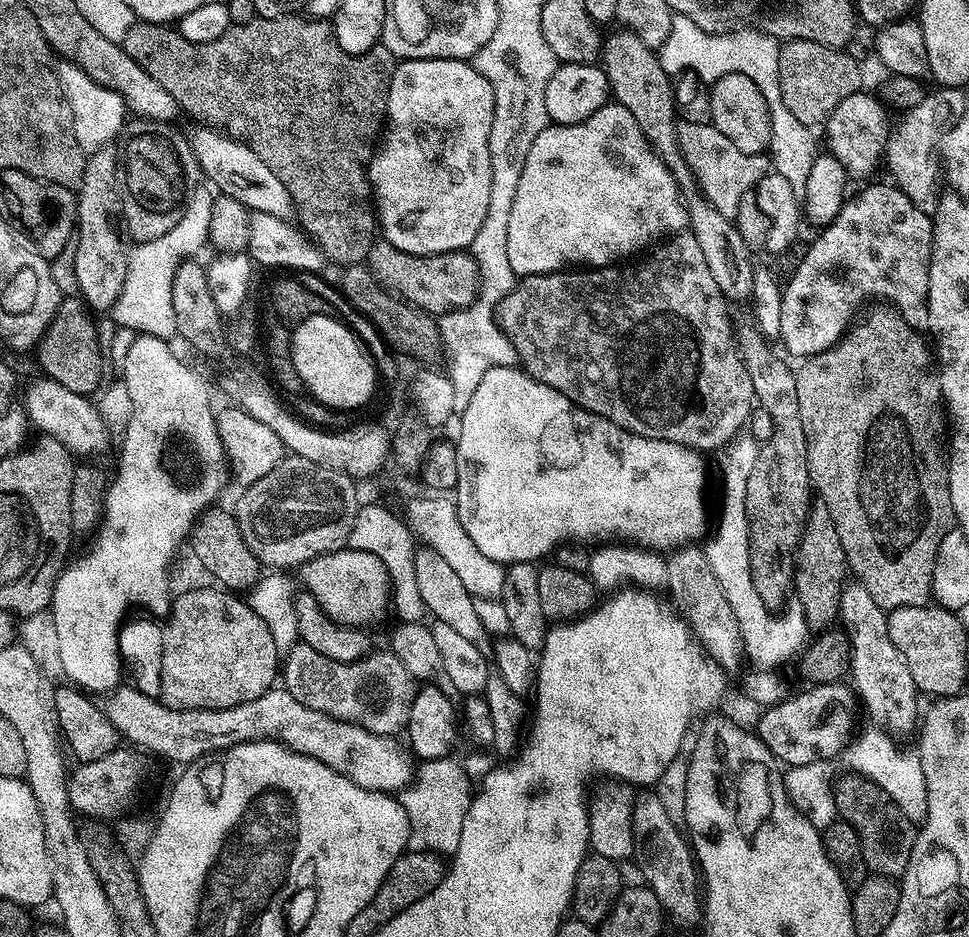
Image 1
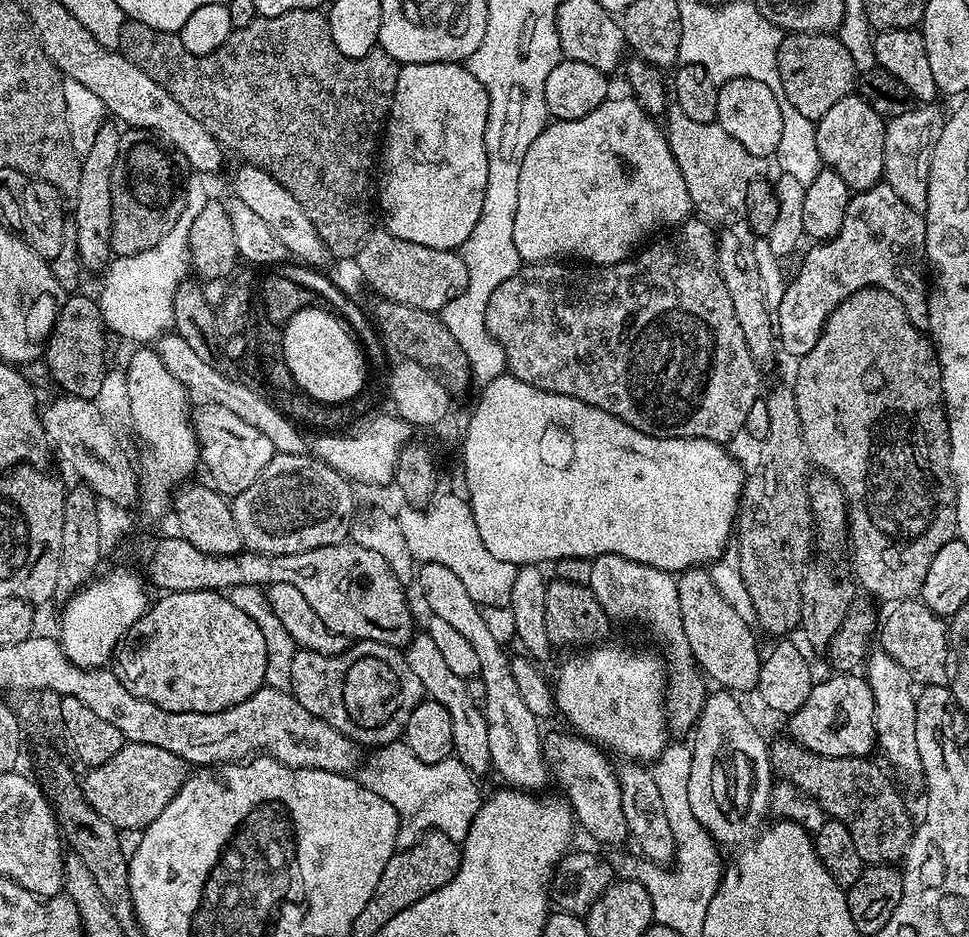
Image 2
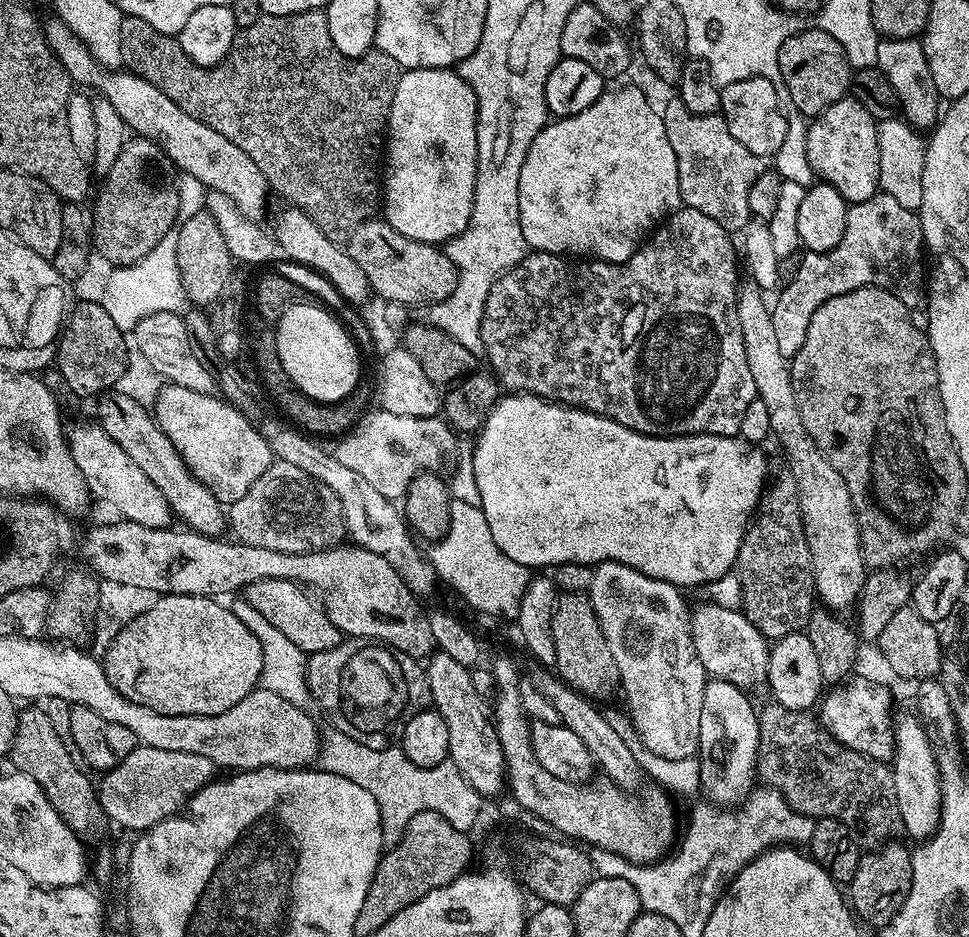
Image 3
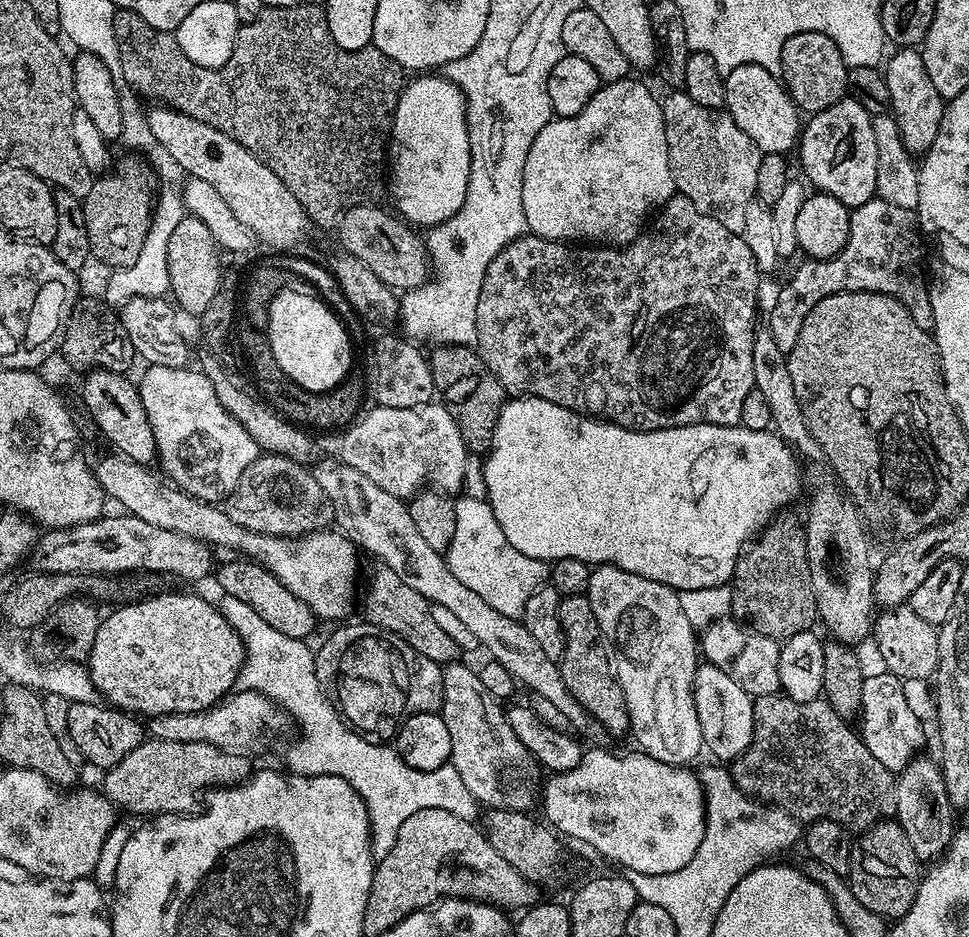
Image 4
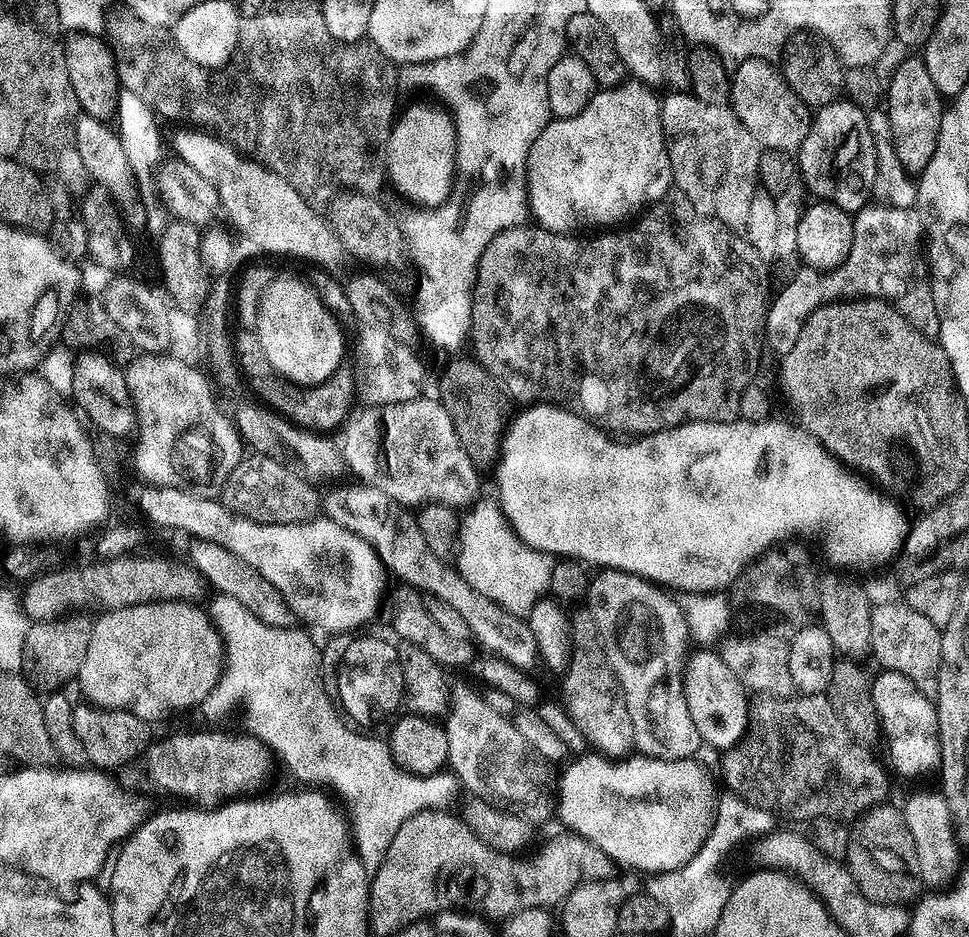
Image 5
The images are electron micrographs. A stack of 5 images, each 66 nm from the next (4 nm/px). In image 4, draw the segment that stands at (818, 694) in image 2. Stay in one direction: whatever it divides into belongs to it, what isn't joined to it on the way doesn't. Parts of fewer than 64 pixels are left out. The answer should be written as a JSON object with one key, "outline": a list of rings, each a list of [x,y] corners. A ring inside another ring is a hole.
{"outline":[[[879,670],[865,675],[862,686],[862,706],[860,707],[859,731],[862,733],[864,745],[893,774],[898,774],[917,755],[916,752],[924,744],[924,728],[904,693],[905,681],[893,672]]]}

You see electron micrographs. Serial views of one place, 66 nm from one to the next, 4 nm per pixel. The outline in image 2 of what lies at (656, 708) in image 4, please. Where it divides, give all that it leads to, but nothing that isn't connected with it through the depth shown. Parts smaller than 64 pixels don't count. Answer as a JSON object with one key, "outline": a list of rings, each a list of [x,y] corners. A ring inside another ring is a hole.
{"outline":[[[605,554],[592,560],[588,587],[592,589],[594,598],[598,598],[609,621],[637,620],[664,647],[662,659],[666,665],[666,724],[673,733],[691,733],[700,718],[700,711],[704,709],[706,680],[698,671],[696,659],[692,657],[690,642],[686,642],[686,630],[682,630],[682,610],[678,610],[676,576],[642,562],[634,562],[630,558]]]}

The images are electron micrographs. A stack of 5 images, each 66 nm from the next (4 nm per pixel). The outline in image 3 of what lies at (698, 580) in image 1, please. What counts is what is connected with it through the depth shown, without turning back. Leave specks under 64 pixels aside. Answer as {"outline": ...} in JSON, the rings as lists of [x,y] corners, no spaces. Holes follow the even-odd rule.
{"outline":[[[705,602],[691,609],[690,619],[694,650],[709,677],[725,680],[745,690],[753,690],[759,684],[767,685],[770,644],[744,617],[743,611]]]}

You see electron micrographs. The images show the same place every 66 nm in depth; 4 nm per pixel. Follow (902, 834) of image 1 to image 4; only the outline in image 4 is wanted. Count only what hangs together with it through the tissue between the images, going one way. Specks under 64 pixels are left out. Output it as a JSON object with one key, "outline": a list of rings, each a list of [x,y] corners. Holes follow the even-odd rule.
{"outline":[[[777,694],[774,696],[757,696],[752,701],[752,713],[754,714],[754,722],[752,723],[752,737],[750,744],[746,746],[746,750],[730,764],[730,775],[733,784],[742,789],[745,796],[751,796],[760,803],[769,805],[774,808],[786,810],[786,814],[790,814],[796,820],[801,822],[811,822],[814,820],[833,820],[839,824],[848,826],[859,812],[864,812],[867,808],[880,808],[884,803],[891,801],[894,796],[894,774],[886,766],[882,766],[882,762],[878,762],[878,758],[874,758],[874,754],[870,754],[870,750],[864,745],[863,739],[855,731],[854,733],[848,729],[849,725],[841,718],[835,710],[828,704],[827,700],[817,698],[810,702],[794,702],[786,694]]]}

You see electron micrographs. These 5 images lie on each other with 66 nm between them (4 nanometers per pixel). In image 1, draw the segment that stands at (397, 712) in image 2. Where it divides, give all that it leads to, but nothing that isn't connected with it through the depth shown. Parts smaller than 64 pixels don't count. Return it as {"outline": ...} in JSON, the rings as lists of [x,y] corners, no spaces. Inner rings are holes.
{"outline":[[[297,642],[283,657],[282,687],[294,694],[302,706],[310,706],[310,710],[318,710],[342,722],[357,724],[362,730],[379,736],[395,737],[396,731],[399,728],[401,731],[408,723],[418,684],[393,652],[376,651],[369,651],[360,660],[343,664],[337,660],[327,660],[318,654],[318,650]]]}

